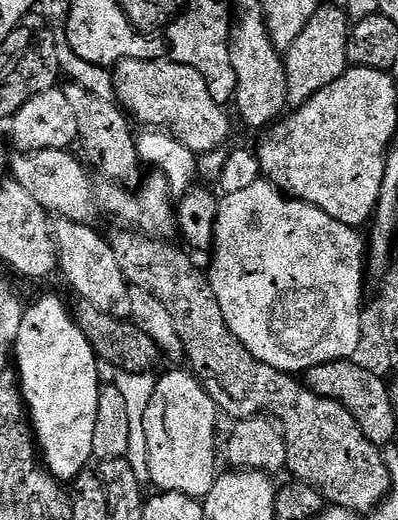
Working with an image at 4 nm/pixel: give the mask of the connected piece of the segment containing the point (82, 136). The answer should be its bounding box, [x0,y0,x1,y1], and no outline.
[61,81,144,189]

